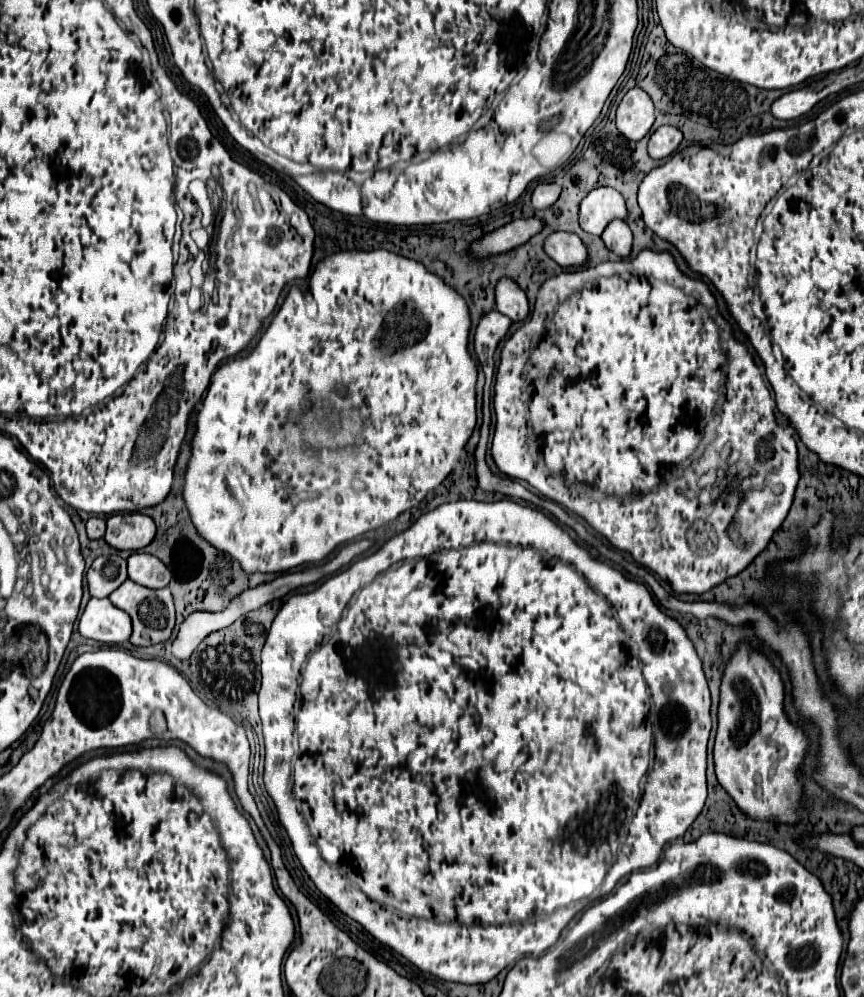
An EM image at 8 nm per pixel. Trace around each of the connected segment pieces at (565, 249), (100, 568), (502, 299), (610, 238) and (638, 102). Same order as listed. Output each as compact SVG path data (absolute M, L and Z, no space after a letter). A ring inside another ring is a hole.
M572 232L550 234L544 242L544 252L560 266L580 266L586 262L586 248L582 240Z
M118 554L110 556L98 556L90 570L86 572L88 580L88 590L96 598L106 598L112 590L116 590L124 580L128 578L126 574L126 560L120 558Z
M500 278L496 282L496 310L514 322L528 316L528 298L516 280Z
M614 218L606 230L602 232L602 240L604 244L616 252L618 256L626 258L630 254L630 248L632 248L632 232L628 228L626 222L620 222L620 218Z
M632 88L616 110L616 126L628 140L642 140L654 124L654 104L642 88Z

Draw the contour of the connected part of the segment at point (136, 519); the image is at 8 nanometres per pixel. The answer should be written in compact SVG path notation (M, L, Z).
M114 514L106 520L104 540L116 550L140 550L156 536L156 524L146 514Z

